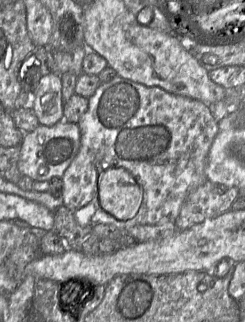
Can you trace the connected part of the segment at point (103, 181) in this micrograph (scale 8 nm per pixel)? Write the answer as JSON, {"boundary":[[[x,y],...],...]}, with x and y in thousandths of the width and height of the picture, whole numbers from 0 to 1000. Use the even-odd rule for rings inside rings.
{"boundary":[[[453,519],[404,543],[400,618],[429,658],[482,683],[522,683],[563,658],[584,593],[514,525]]]}

